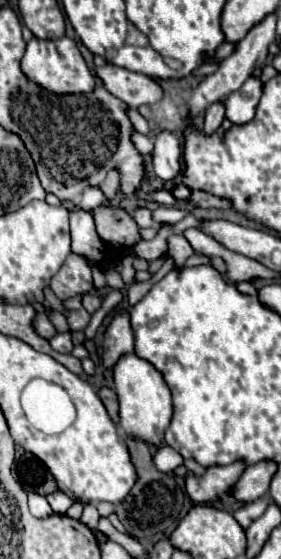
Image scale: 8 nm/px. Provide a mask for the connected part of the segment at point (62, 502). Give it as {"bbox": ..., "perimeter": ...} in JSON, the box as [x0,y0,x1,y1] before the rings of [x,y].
{"bbox":[47,491,79,513],"perimeter":[[[61,491],[47,495],[47,501],[49,501],[49,505],[51,505],[51,509],[53,509],[55,513],[67,513],[67,509],[69,509],[73,503],[79,503],[77,497],[65,495],[65,493],[61,493]]]}

